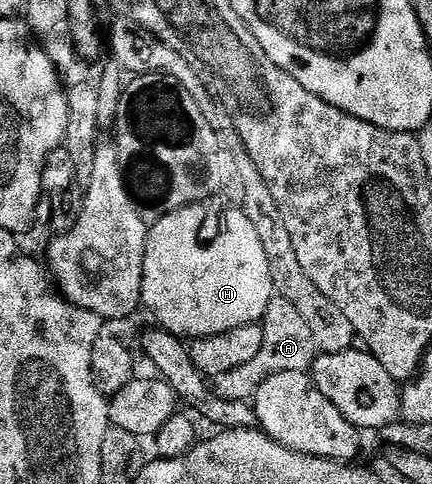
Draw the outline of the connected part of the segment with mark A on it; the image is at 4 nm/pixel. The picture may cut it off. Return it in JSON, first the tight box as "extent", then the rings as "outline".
{"extent":[212,296,319,402],"outline":[[[274,296],[268,303],[266,313],[260,322],[264,331],[264,343],[260,347],[260,355],[244,363],[244,367],[236,367],[236,371],[228,371],[228,375],[213,378],[212,388],[221,399],[249,402],[256,395],[260,383],[264,379],[272,379],[272,375],[280,375],[284,371],[307,372],[313,366],[315,357],[319,356],[316,343],[312,339],[312,330],[304,323],[304,315],[288,303],[288,299]]]}

